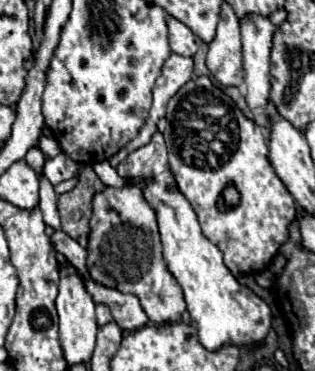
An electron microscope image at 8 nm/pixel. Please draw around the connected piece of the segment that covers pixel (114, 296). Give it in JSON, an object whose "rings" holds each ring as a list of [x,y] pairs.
{"rings":[[[84,281],[94,303],[106,303],[114,315],[114,321],[122,331],[136,331],[148,323],[148,317],[144,309],[140,307],[140,301],[136,295],[122,293],[116,289],[108,289],[104,285],[98,285],[94,281]]]}

